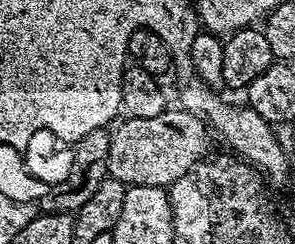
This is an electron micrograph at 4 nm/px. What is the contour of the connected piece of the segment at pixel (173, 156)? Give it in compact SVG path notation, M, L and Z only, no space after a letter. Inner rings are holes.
M180 106L170 107L156 118L122 119L111 132L111 150L107 150L109 176L127 186L168 189L210 155L209 140L211 133L206 124Z

